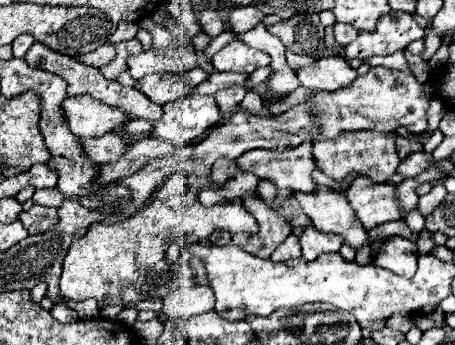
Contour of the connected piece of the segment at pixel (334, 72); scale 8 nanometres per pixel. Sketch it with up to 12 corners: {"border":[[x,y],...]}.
{"border":[[339,56],[297,70],[305,88],[339,90],[357,72]]}

